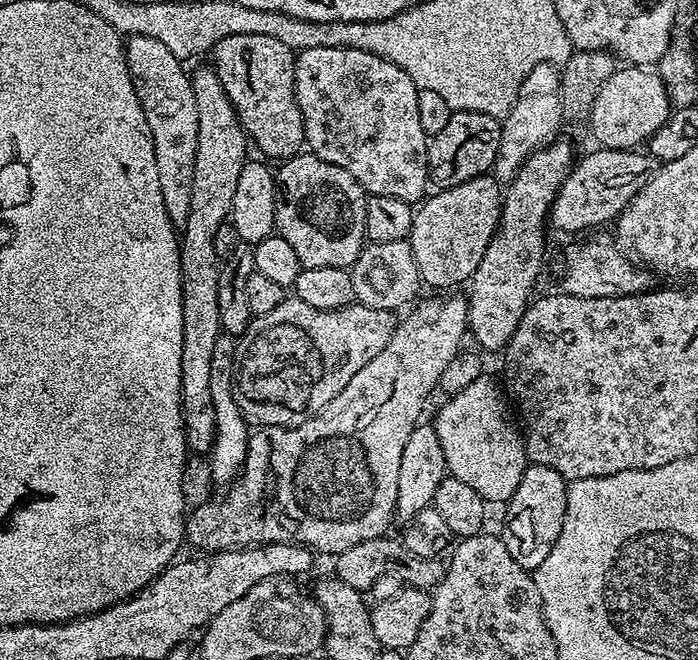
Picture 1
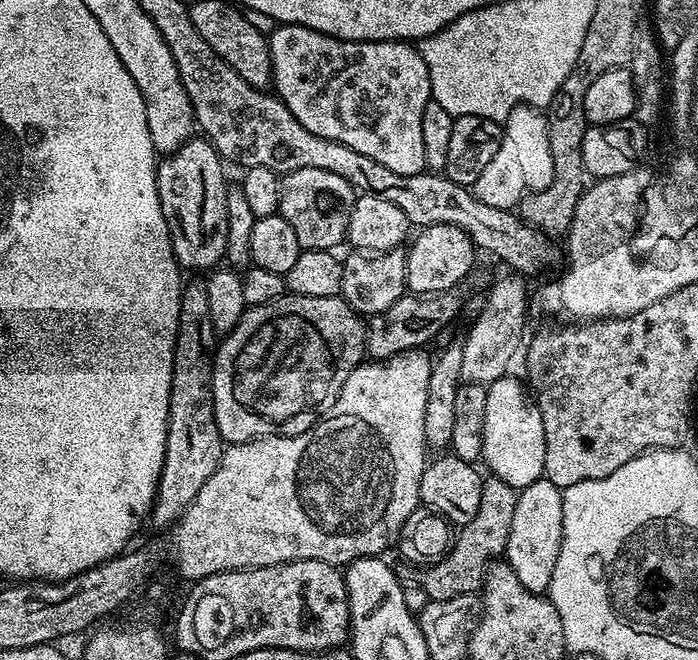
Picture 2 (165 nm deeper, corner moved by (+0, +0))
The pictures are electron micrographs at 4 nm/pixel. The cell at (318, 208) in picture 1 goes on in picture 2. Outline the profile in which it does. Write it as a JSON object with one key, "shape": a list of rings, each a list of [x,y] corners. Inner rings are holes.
{"shape":[[[294,170],[287,173],[280,182],[280,211],[279,215],[294,226],[294,234],[298,234],[298,242],[304,250],[336,250],[341,243],[345,243],[348,234],[348,223],[352,207],[356,205],[357,193],[338,174],[330,174],[330,170]]]}

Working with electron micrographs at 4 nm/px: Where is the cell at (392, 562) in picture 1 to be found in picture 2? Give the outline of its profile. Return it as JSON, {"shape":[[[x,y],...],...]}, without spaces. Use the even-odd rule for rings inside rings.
{"shape":[[[485,479],[478,514],[474,514],[474,518],[470,518],[470,522],[466,522],[459,529],[448,555],[437,564],[423,569],[424,577],[420,580],[420,588],[428,600],[449,600],[467,596],[475,593],[483,585],[484,574],[488,571],[489,564],[499,561],[507,553],[510,522],[514,518],[517,495],[517,489],[501,480]]]}

